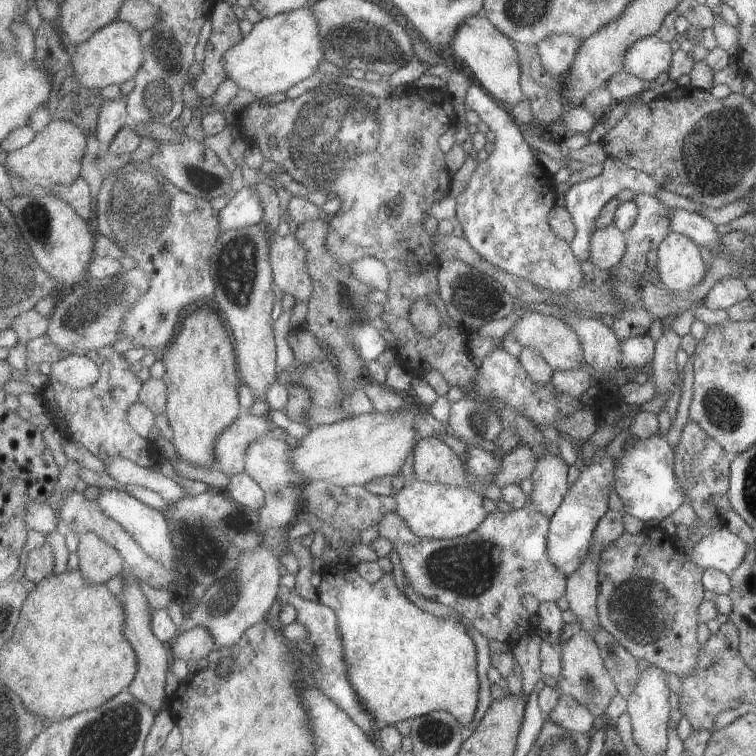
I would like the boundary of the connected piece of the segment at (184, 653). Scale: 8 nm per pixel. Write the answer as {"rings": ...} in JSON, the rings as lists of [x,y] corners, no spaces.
{"rings":[[[193,624],[186,626],[171,646],[173,658],[198,661],[200,658],[208,659],[216,648],[216,641],[206,627]]]}

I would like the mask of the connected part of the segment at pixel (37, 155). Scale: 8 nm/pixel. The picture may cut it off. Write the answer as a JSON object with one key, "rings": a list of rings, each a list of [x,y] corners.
{"rings":[[[67,119],[51,120],[46,128],[19,150],[7,154],[5,166],[9,174],[27,183],[30,190],[46,191],[53,185],[73,184],[81,176],[83,158],[87,152],[88,132]]]}

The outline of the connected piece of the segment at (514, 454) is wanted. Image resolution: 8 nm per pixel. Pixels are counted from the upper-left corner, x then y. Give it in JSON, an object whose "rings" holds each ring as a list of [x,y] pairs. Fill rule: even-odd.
{"rings":[[[519,444],[500,459],[502,462],[502,472],[496,475],[493,483],[497,487],[510,483],[519,485],[521,480],[530,479],[532,471],[536,466],[536,460],[536,455],[529,447]]]}

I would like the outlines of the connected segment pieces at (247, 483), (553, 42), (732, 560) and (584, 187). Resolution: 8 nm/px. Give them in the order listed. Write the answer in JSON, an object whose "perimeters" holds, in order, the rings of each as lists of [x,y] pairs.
{"perimeters":[[[[246,472],[233,475],[227,488],[229,496],[247,509],[263,510],[266,495],[263,488]]],[[[550,35],[535,47],[543,71],[551,77],[565,76],[575,59],[578,39],[570,35]]],[[[725,525],[707,536],[697,536],[694,543],[690,562],[703,570],[716,569],[727,576],[742,564],[746,552],[743,540],[731,534]]],[[[612,157],[606,158],[601,174],[570,186],[564,195],[564,208],[567,210],[569,216],[571,216],[573,225],[575,226],[575,240],[571,242],[570,246],[575,258],[581,262],[589,257],[590,237],[597,230],[597,216],[599,216],[600,209],[612,197],[615,197],[623,189],[630,189],[637,193],[654,196],[660,187],[651,176],[626,168],[619,160]]]]}

